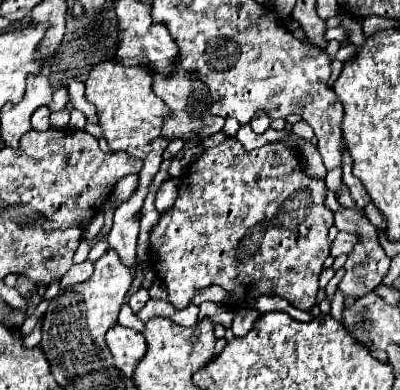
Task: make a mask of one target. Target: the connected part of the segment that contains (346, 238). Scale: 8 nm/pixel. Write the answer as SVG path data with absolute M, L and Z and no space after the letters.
M339 231L337 237L333 239L333 247L331 247L331 255L333 257L339 257L339 255L349 255L351 249L355 247L355 241L359 241L359 237L351 235L351 233L345 233L345 231Z

